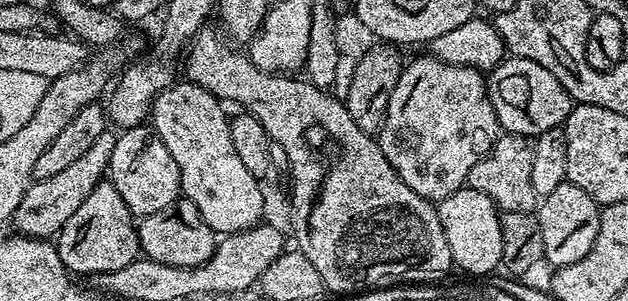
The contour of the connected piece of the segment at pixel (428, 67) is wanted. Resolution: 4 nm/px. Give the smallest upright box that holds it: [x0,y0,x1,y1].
[378,55,501,203]

